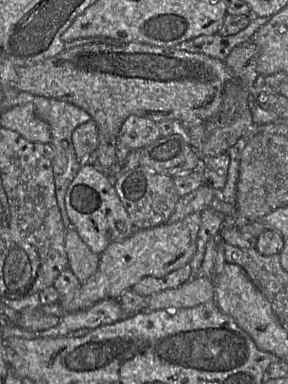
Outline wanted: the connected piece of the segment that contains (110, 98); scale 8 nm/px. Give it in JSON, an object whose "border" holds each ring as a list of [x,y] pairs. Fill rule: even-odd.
{"border":[[[132,42],[129,44],[107,45],[92,43],[65,49],[59,54],[39,63],[19,69],[17,89],[35,96],[69,102],[90,114],[98,128],[98,163],[105,172],[115,163],[118,134],[125,119],[136,115],[159,123],[173,120],[178,125],[188,122],[204,122],[220,109],[225,84],[232,72],[225,62],[203,53],[191,53],[174,47],[159,47]]]}

